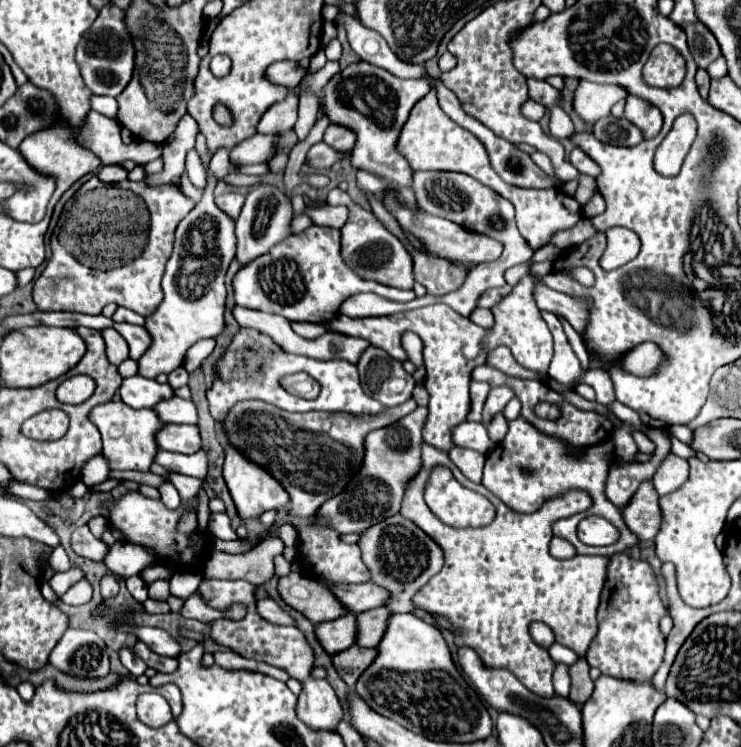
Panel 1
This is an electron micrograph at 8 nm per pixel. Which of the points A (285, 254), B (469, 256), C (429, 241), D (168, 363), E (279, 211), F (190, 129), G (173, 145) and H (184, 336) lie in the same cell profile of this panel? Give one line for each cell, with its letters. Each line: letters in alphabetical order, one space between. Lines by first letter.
A
B C
D H
E
F G

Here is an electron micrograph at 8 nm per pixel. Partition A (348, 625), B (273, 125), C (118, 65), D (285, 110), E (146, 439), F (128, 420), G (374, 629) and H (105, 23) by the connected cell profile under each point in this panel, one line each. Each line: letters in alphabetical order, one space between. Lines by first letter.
A
B D
C H
E F
G

